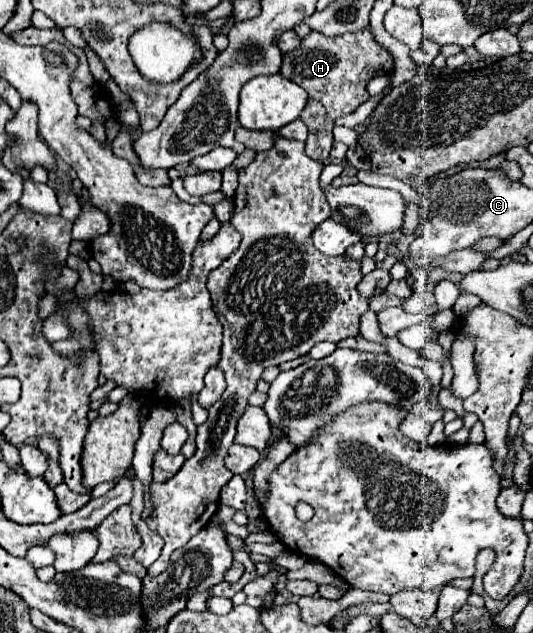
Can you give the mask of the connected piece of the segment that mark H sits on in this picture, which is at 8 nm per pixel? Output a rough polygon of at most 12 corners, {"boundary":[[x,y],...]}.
{"boundary":[[372,28],[310,32],[280,74],[304,86],[306,154],[326,160],[336,118],[394,70]]}

